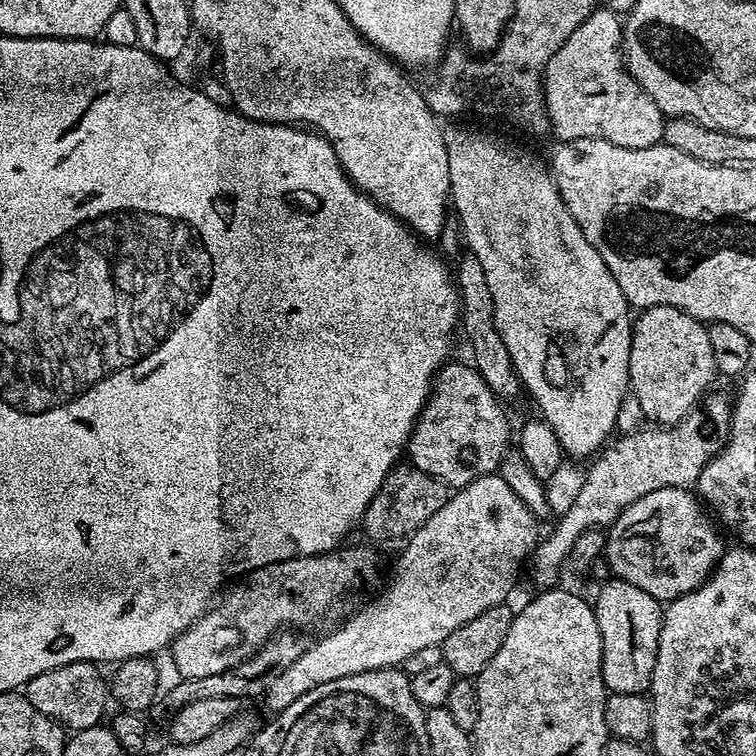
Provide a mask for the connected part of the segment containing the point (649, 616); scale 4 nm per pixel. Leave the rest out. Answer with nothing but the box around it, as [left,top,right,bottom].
[594,578,664,695]

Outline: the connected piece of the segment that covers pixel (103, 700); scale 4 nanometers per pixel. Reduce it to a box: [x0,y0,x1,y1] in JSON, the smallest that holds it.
[26,660,110,734]

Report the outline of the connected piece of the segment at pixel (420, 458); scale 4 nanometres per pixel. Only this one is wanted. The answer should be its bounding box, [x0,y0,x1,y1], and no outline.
[406,363,509,490]

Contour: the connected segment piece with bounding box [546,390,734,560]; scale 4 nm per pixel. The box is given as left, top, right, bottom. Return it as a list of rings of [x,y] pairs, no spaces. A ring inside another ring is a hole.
[[[709,391],[703,397],[702,409],[687,412],[677,424],[667,426],[644,426],[639,431],[629,431],[621,435],[621,440],[613,439],[591,461],[592,466],[584,472],[582,490],[578,490],[578,498],[574,498],[574,506],[564,512],[559,520],[560,528],[556,528],[552,533],[547,533],[548,548],[560,548],[560,556],[569,559],[571,550],[581,536],[589,530],[604,530],[622,514],[638,498],[650,494],[654,490],[663,488],[688,488],[695,485],[700,479],[706,465],[713,460],[718,453],[724,449],[728,442],[728,433],[732,431],[732,410],[734,407],[733,397],[727,396],[724,392]]]

